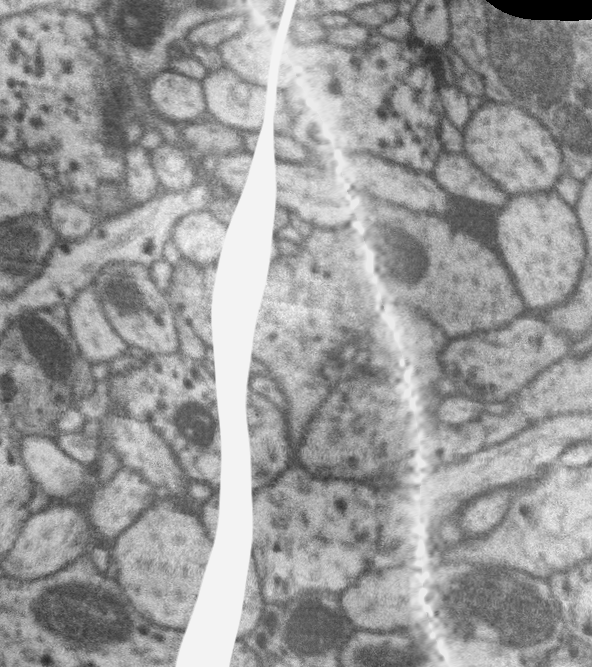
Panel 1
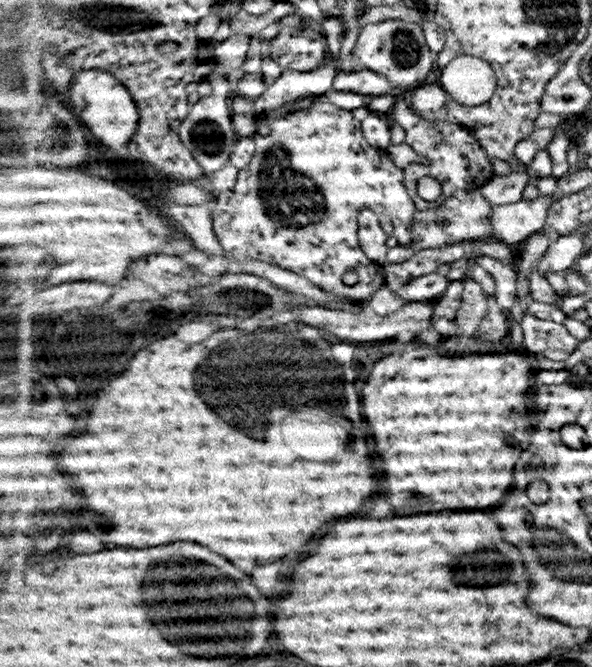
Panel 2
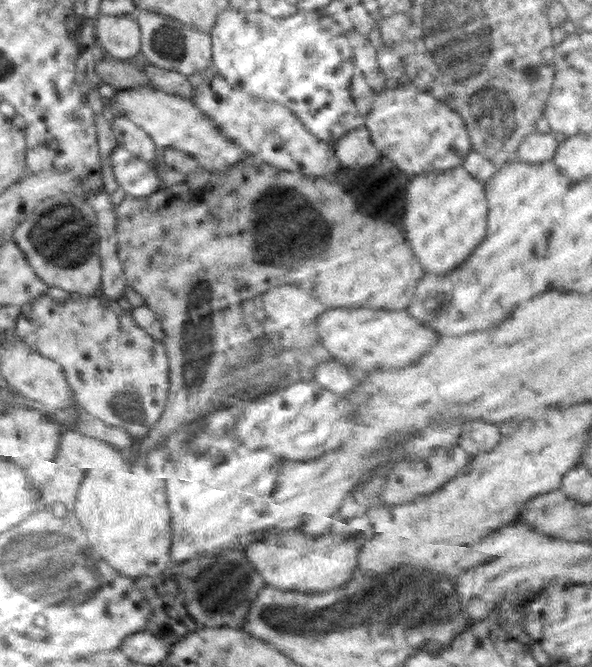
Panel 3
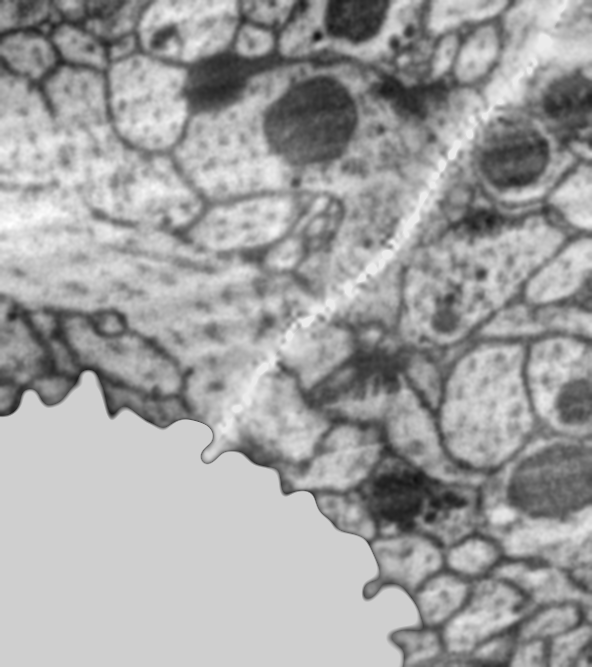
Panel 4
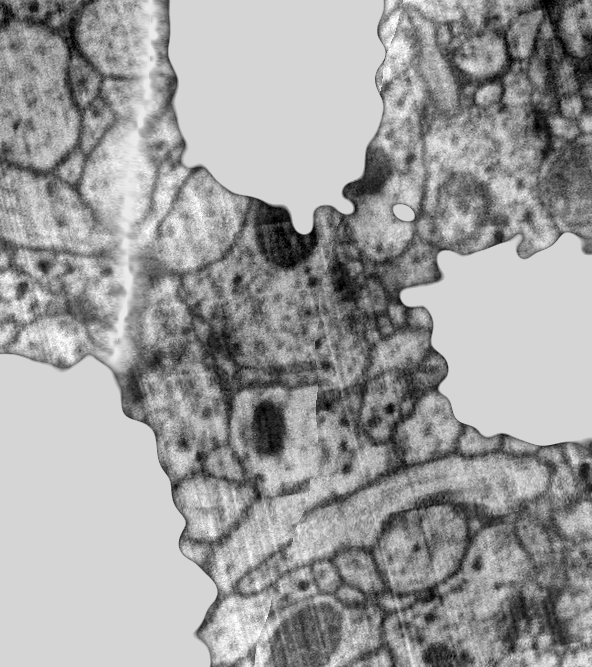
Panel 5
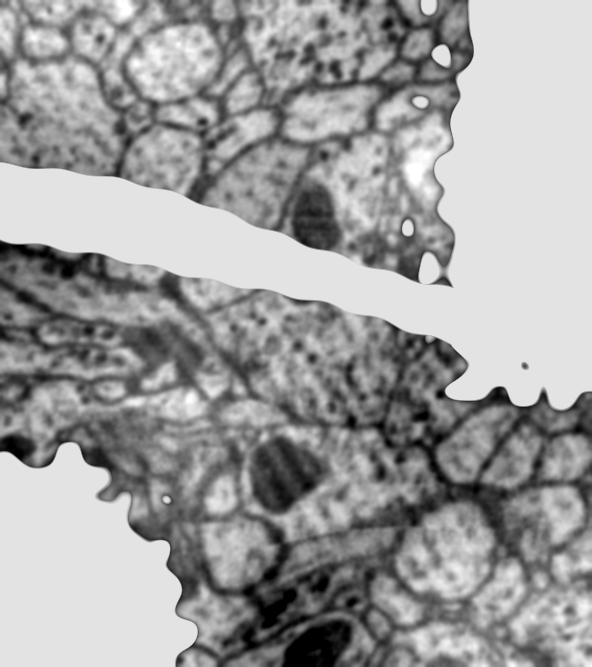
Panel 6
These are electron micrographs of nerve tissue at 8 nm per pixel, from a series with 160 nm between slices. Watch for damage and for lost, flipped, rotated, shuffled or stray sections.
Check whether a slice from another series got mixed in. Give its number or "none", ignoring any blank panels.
2

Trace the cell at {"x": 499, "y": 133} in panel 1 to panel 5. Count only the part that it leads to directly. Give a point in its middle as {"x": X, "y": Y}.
{"x": 124, "y": 34}

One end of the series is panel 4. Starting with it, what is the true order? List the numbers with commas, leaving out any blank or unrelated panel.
4, 3, 1, 6, 5

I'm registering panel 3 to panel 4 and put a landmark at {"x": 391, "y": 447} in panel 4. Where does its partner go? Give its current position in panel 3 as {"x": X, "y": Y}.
{"x": 212, "y": 539}

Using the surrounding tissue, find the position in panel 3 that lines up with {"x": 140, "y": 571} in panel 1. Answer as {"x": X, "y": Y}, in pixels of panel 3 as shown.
{"x": 107, "y": 527}

